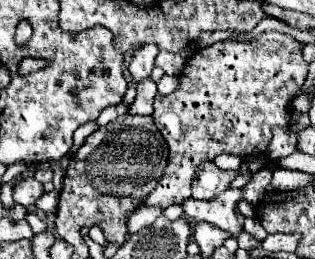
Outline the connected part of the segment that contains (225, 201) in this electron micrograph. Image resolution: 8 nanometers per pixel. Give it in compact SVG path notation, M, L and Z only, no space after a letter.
M225 190L223 194L219 194L219 198L213 200L189 198L181 206L187 218L195 222L203 222L203 220L211 222L221 230L227 230L232 236L237 237L243 231L243 226L235 218L235 206L239 200L241 200L241 190Z

